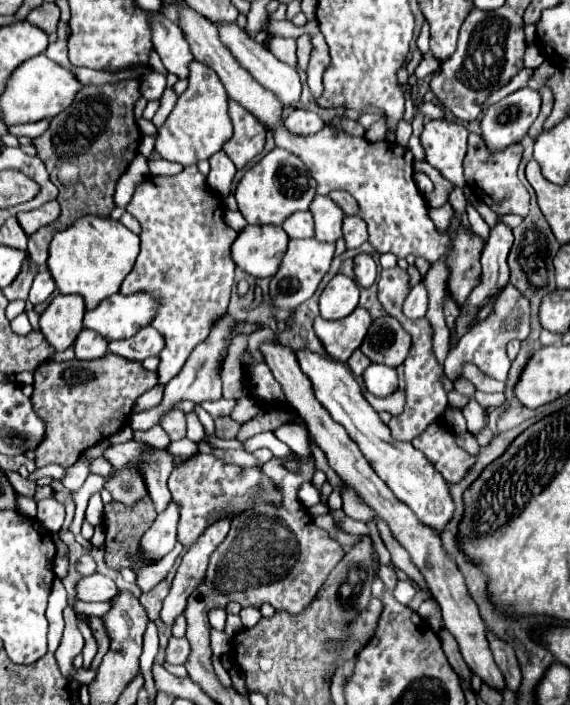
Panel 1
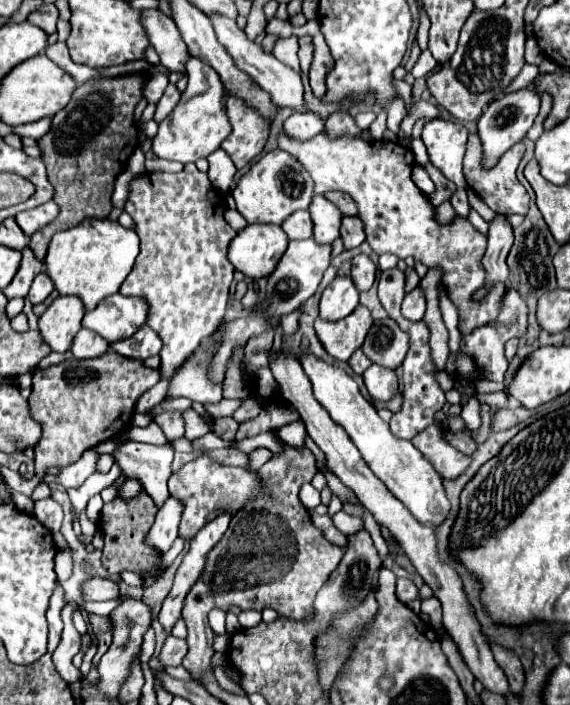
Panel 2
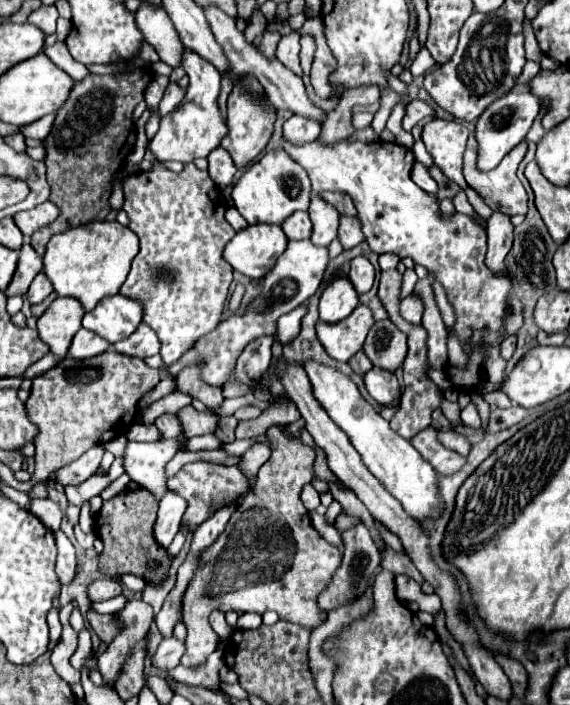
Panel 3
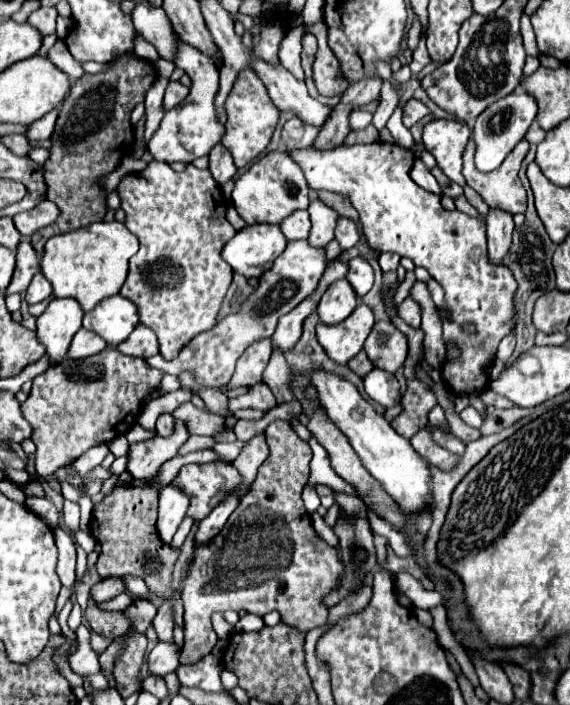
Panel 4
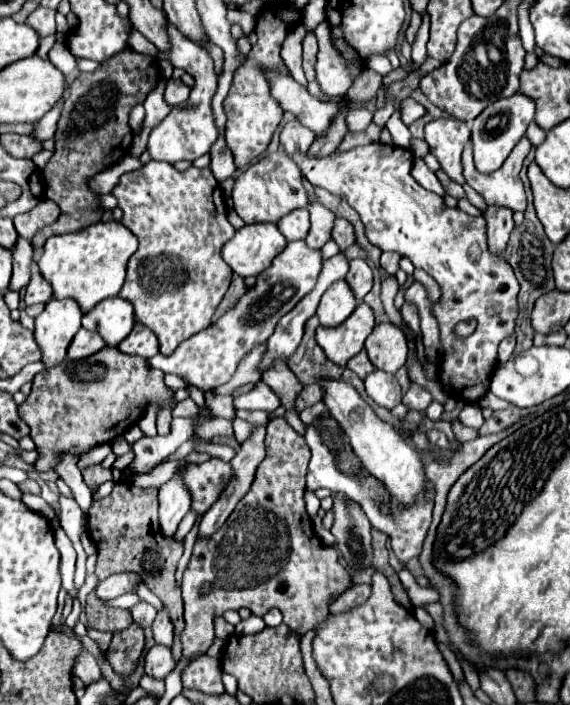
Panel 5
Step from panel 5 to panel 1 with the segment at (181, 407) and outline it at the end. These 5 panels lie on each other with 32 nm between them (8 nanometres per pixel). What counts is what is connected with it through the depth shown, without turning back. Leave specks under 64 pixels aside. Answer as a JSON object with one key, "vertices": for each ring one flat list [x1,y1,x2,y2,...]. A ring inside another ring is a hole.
{"vertices":[[194,412,188,414,186,418,188,418,188,434,186,434,186,436,188,436,192,442,198,444,198,442,204,438,204,426,200,424,200,420,198,420,198,416,196,416]]}

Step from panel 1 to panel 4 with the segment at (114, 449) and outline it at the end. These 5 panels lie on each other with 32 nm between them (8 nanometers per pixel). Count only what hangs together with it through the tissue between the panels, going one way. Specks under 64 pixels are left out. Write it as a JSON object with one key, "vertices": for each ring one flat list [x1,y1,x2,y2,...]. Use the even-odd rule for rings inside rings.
{"vertices":[[182,420,176,422,176,432,168,438,152,438,146,442,129,445,126,471,134,480,142,480,152,488,162,488,155,478,160,467,178,454,178,448,188,440,188,430]]}

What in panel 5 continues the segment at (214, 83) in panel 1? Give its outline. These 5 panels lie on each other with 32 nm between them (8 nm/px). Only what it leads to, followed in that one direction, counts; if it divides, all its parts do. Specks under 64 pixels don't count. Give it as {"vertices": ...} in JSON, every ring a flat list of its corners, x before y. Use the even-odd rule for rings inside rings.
{"vertices":[[168,24,168,34,170,34,170,52,160,54,160,58,170,60,174,66,184,68,194,78,195,84,191,88,186,102,180,106,174,106,170,110,170,114,152,130,150,140,148,140,148,152,150,152,152,160,164,160,170,164,174,164,178,160,194,162,196,158,208,154,212,144,218,140,218,126,216,126,214,114,212,114,212,96,218,86,218,74,214,72,214,62,206,50,202,50,196,44,192,44,190,40,186,40,172,24]]}

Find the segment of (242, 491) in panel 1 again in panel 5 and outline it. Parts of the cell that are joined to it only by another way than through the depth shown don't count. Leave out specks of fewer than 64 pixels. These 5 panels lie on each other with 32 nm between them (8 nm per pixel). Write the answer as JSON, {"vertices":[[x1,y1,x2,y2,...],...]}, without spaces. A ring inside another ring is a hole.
{"vertices":[[212,458,204,464,188,464,184,468,182,480,192,496,190,510,196,516,204,516,204,512,208,512,208,508,220,498,232,473,230,464,220,458]]}

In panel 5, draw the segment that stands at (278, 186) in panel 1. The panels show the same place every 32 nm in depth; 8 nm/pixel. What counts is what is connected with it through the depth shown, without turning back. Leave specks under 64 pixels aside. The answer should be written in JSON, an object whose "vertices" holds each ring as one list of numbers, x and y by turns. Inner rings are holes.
{"vertices":[[282,150,264,156,262,160,252,164,246,172,242,172,236,178,232,200,234,200,234,210,246,224,256,224,256,222,276,224,288,212,308,206,308,194,304,188,302,172,298,164]]}

